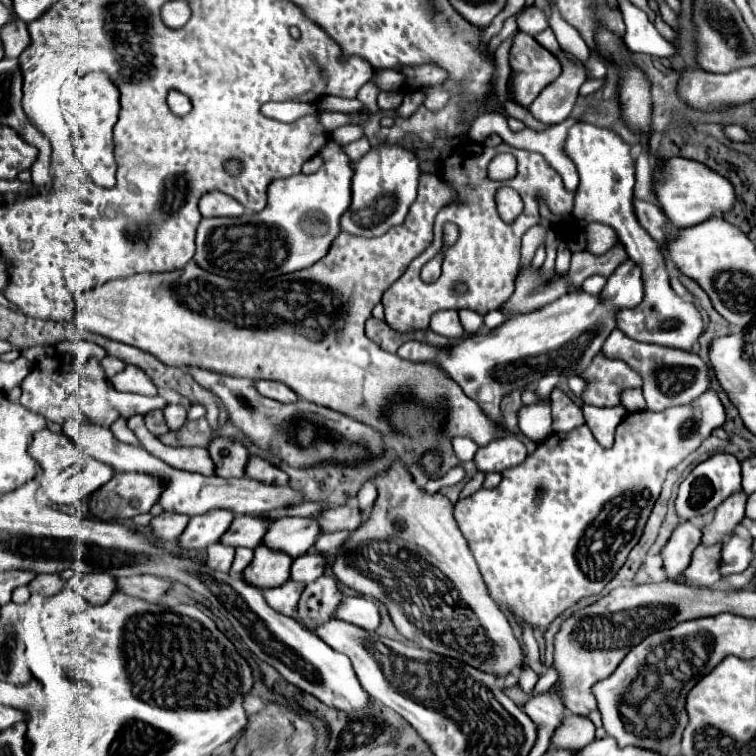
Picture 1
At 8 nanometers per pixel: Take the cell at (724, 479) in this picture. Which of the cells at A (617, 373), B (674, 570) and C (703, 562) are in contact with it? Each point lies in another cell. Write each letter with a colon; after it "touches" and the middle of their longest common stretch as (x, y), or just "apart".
A: apart
B: touches (688, 520)
C: apart

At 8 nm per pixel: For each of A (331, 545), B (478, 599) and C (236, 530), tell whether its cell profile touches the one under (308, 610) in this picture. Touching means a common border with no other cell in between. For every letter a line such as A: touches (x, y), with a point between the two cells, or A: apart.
A: apart
B: touches (336, 579)
C: apart

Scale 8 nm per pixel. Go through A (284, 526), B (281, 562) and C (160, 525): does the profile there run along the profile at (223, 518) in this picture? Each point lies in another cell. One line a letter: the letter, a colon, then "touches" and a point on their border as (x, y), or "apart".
A: apart
B: apart
C: touches (184, 527)

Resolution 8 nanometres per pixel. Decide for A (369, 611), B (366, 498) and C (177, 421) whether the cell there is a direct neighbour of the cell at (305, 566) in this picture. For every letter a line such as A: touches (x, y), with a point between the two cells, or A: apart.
A: apart
B: apart
C: apart

